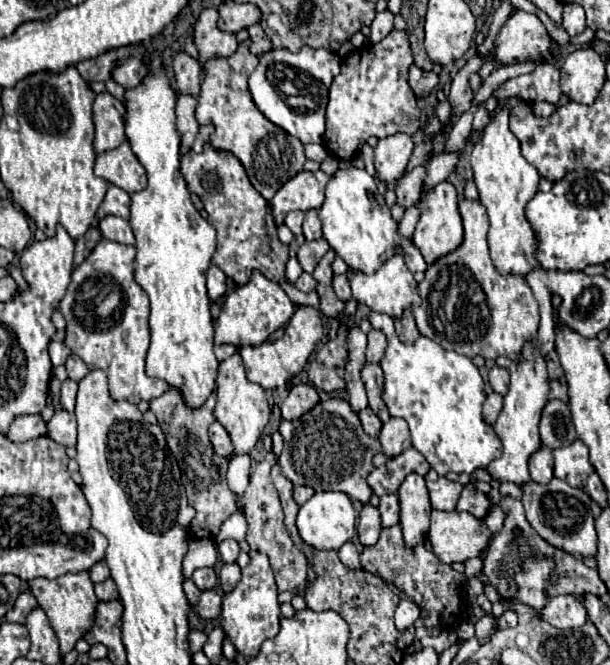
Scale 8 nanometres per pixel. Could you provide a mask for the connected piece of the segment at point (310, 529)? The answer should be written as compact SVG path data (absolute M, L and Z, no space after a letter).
M317 492L299 508L297 528L299 536L315 550L339 550L355 538L355 510L349 496L343 492Z

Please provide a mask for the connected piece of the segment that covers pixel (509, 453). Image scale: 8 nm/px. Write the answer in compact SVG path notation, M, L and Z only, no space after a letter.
M531 338L517 362L515 372L511 372L511 384L505 394L505 404L503 410L495 422L495 432L501 438L503 444L503 454L491 462L491 476L499 482L513 482L513 484L523 484L529 482L529 472L527 472L527 460L531 452L537 452L541 448L541 438L539 438L539 416L543 406L549 400L549 374L547 374L547 362L543 356L535 354L535 338Z

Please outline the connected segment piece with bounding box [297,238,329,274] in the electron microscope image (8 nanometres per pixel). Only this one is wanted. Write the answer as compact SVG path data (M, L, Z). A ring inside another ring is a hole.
M323 238L323 240L315 240L315 242L305 242L305 244L297 250L297 260L299 260L301 268L311 274L311 272L315 270L317 262L323 258L323 254L325 254L327 250L329 250L329 244L327 244L325 238Z

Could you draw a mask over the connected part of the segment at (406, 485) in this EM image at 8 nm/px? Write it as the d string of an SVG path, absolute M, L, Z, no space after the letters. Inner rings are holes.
M411 474L399 488L399 504L401 504L401 530L405 538L405 546L413 548L423 544L425 534L429 532L429 494L425 488L425 480L419 474Z

